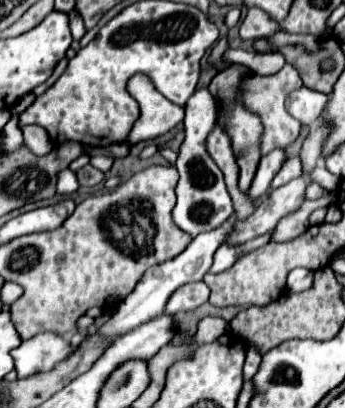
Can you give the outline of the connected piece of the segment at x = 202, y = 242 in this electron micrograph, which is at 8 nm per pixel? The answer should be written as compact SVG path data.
M232 214L222 226L218 226L218 228L214 228L214 230L210 230L210 232L198 234L198 236L188 244L188 248L186 248L182 254L178 254L176 258L172 258L172 260L168 260L168 262L162 262L162 264L158 264L158 266L146 270L146 274L142 276L142 280L138 282L138 286L118 304L118 308L116 308L116 312L110 316L110 320L108 320L104 326L98 328L98 336L100 336L102 340L112 340L112 338L116 338L116 336L120 336L120 334L126 334L128 330L134 330L136 326L140 326L140 324L144 324L144 322L148 322L148 320L152 320L152 318L156 318L156 316L162 316L162 314L164 314L166 300L172 296L174 290L178 290L180 286L184 286L184 284L188 284L188 282L198 282L198 280L204 278L204 274L206 274L206 272L210 270L210 266L212 266L212 256L214 256L214 252L216 252L216 250L222 246L222 242L232 234L232 230L234 230L234 220L236 220L236 216Z

